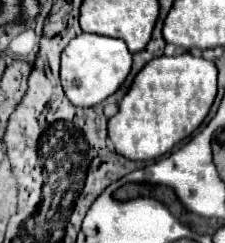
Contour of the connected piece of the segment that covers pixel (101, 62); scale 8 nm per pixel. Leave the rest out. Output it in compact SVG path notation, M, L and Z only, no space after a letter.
M79 34L75 36L61 54L61 86L65 96L75 106L95 106L111 96L127 78L131 70L131 52L123 40L97 36L97 34Z

